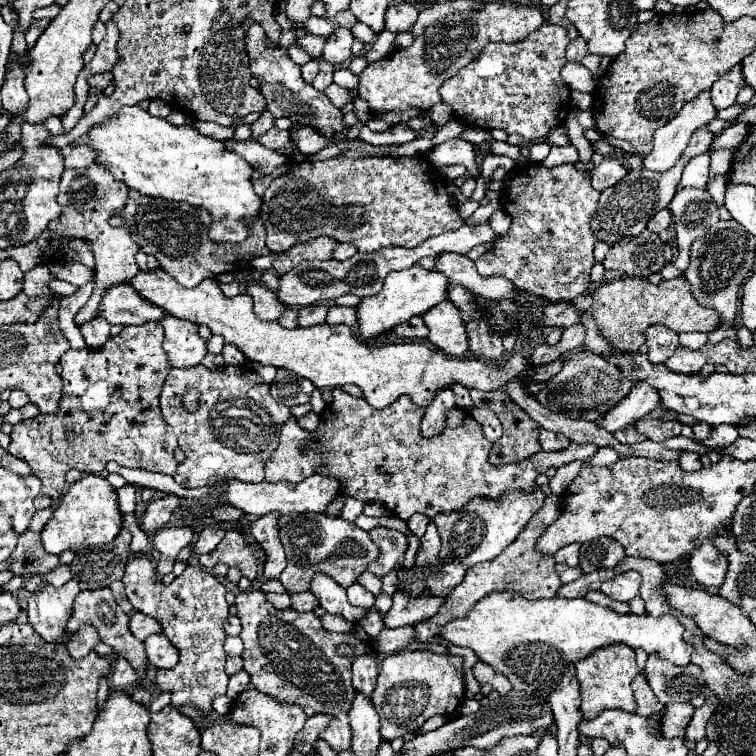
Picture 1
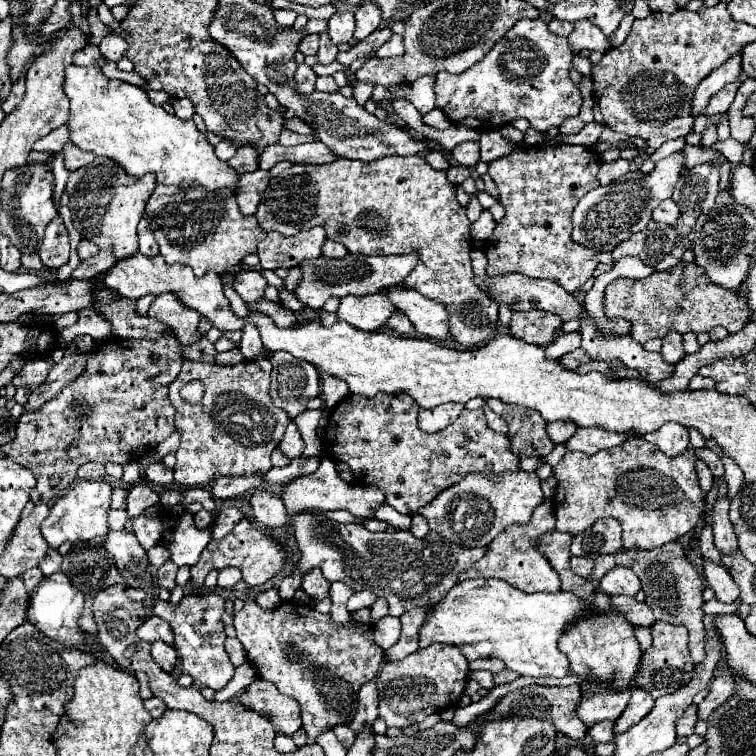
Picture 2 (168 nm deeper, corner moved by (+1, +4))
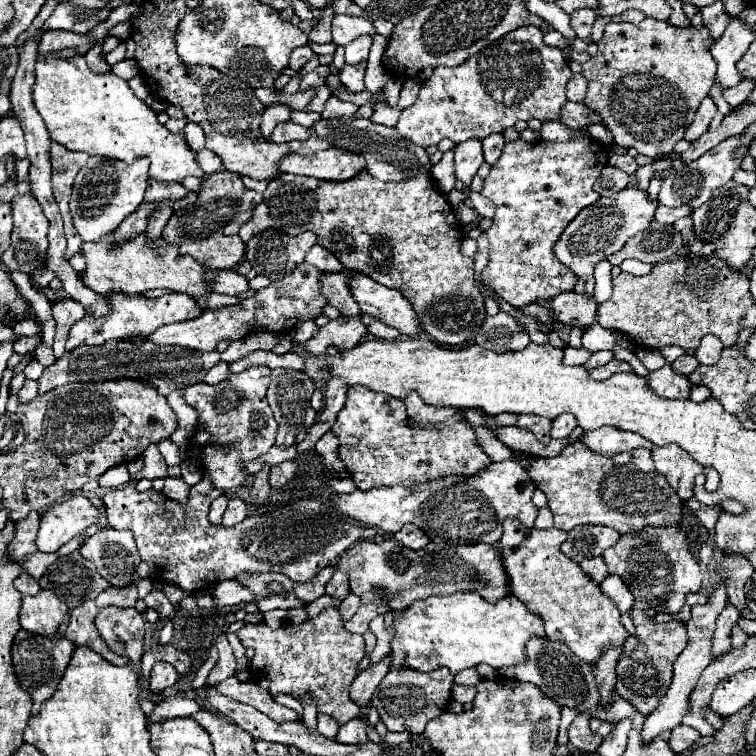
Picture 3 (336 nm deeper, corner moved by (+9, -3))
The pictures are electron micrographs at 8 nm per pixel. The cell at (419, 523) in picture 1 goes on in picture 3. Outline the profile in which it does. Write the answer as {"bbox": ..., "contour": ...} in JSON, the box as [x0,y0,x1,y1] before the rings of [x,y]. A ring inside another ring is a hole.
{"bbox":[394,525,428,549],"contour":[[[406,525],[406,527],[402,527],[396,535],[394,535],[394,539],[398,541],[398,543],[402,543],[404,547],[408,547],[408,549],[422,549],[424,545],[428,545],[428,537],[426,537],[426,533],[420,529],[420,527],[416,527],[416,525]]]}

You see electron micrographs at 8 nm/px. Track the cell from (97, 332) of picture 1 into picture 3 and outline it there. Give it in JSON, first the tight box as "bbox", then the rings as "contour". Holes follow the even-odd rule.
{"bbox":[52,297,86,357],"contour":[[[64,297],[64,299],[58,299],[52,307],[52,315],[54,315],[54,321],[56,321],[56,337],[54,337],[54,355],[56,357],[62,357],[64,355],[64,343],[66,343],[66,335],[70,331],[70,327],[80,321],[86,311],[80,303],[74,303],[74,299],[70,297]]]}

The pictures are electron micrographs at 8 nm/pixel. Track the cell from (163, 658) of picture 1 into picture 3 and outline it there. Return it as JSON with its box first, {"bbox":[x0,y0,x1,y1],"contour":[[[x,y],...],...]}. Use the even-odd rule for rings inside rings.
{"bbox":[150,663,178,693],"contour":[[[156,663],[152,673],[150,673],[150,691],[160,693],[168,687],[174,687],[176,681],[178,681],[178,671],[172,665]]]}

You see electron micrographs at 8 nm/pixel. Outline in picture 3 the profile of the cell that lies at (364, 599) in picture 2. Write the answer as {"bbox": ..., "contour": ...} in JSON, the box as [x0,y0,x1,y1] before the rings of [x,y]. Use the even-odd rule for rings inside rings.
{"bbox":[344,593,544,675],"contour":[[[456,593],[450,597],[428,597],[418,599],[406,611],[394,611],[388,603],[362,605],[352,619],[344,623],[350,633],[366,633],[369,623],[378,613],[394,615],[394,635],[390,639],[390,669],[416,669],[434,671],[438,667],[448,667],[452,675],[466,667],[476,667],[486,663],[494,669],[510,667],[522,663],[526,641],[532,635],[544,637],[542,619],[530,613],[522,601],[516,597],[500,599],[498,603],[488,603],[476,593]]]}

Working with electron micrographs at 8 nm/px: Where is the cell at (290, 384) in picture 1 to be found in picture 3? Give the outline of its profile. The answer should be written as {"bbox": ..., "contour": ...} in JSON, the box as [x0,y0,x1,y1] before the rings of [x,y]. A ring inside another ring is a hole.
{"bbox":[268,369,318,447],"contour":[[[274,369],[272,371],[272,383],[268,387],[268,403],[272,407],[274,419],[280,425],[278,435],[276,435],[276,445],[278,447],[296,445],[296,435],[302,433],[302,431],[308,431],[316,423],[318,413],[310,405],[312,393],[314,393],[314,383],[306,373],[292,371],[292,369]]]}

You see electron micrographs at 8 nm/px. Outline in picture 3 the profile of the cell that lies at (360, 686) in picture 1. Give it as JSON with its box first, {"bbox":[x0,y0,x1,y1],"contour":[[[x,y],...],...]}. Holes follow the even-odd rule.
{"bbox":[336,717,368,745],"contour":[[[358,717],[358,719],[352,719],[352,721],[344,723],[344,725],[340,725],[336,741],[344,743],[344,745],[362,745],[362,743],[366,743],[368,737],[366,737],[364,719],[366,717]]]}

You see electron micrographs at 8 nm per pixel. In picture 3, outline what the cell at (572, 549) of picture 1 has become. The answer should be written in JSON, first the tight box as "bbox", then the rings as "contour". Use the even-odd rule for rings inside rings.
{"bbox":[498,517,628,663],"contour":[[[514,517],[506,519],[502,527],[504,535],[498,545],[512,581],[512,591],[528,609],[542,617],[550,639],[566,643],[586,663],[598,661],[604,643],[622,645],[626,641],[628,633],[620,623],[620,611],[614,601],[600,591],[598,583],[592,583],[578,563],[560,551],[560,543],[566,539],[564,531],[556,527],[522,527]]]}

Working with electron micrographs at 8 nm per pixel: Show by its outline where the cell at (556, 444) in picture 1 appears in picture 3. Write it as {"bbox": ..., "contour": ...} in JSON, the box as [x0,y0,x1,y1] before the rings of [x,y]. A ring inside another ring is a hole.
{"bbox":[552,413,578,439],"contour":[[[570,413],[558,415],[558,419],[554,419],[554,425],[552,425],[552,437],[554,439],[568,437],[576,427],[578,427],[578,423],[576,423],[574,415],[570,415]]]}

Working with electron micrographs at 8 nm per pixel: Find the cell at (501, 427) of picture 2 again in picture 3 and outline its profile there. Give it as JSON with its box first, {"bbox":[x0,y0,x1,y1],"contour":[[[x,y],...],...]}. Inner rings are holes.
{"bbox":[498,427,570,457],"contour":[[[502,427],[498,431],[498,439],[514,451],[524,451],[526,455],[536,455],[536,457],[554,457],[570,445],[570,437],[552,439],[548,445],[544,445],[542,441],[534,439],[532,431],[522,431],[520,427]]]}

